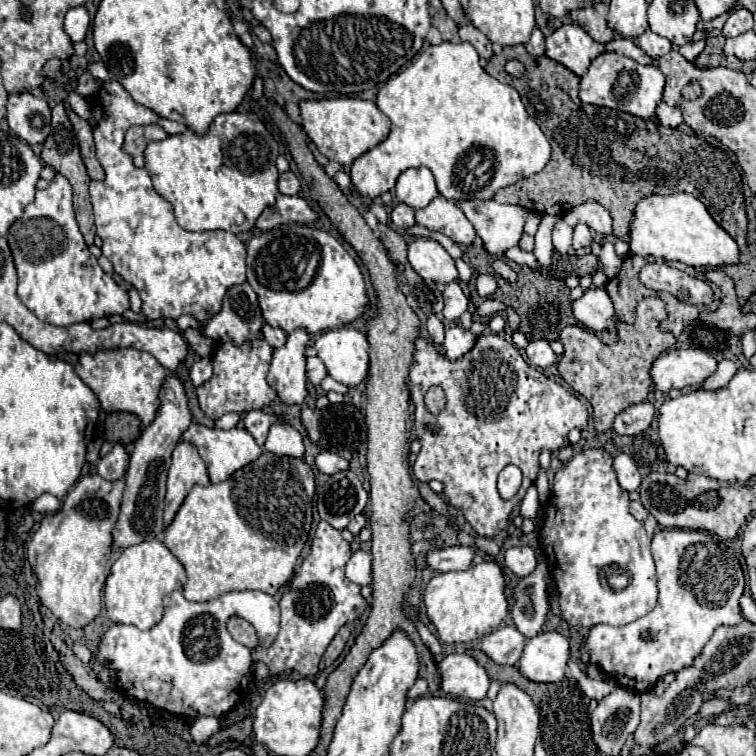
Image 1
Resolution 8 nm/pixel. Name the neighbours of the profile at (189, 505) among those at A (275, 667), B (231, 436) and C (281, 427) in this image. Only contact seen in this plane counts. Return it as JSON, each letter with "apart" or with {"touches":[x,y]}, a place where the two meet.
{"A":{"touches":[286,585]},"B":{"touches":[237,470]},"C":{"touches":[282,456]}}

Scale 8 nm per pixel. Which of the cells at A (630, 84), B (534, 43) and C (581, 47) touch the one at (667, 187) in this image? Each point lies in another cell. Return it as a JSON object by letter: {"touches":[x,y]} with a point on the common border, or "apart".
{"A":{"touches":[607,107]},"B":{"touches":[532,53]},"C":{"touches":[562,64]}}

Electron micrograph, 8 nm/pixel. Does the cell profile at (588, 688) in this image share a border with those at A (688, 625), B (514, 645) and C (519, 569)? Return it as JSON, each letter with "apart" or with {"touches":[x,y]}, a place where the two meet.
{"A":{"touches":[613,680]},"B":"apart","C":"apart"}

